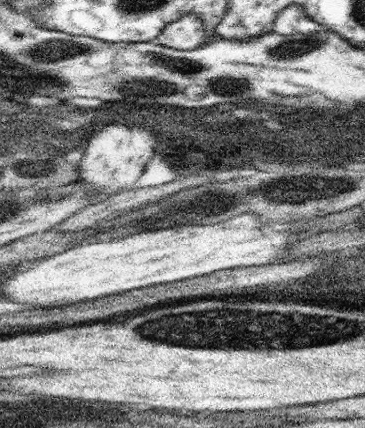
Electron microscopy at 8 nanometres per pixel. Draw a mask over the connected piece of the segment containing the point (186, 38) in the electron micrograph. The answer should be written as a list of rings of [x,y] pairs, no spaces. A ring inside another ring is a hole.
[[[188,14],[166,25],[154,42],[176,50],[195,50],[204,43],[207,35],[202,20],[194,14]]]

